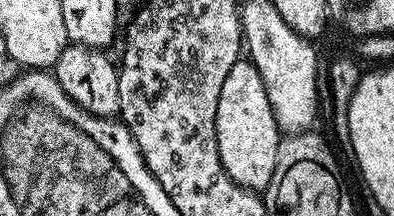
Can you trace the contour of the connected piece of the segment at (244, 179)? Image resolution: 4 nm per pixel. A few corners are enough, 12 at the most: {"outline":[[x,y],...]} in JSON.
{"outline":[[250,59],[225,74],[217,150],[243,188],[265,190],[281,129]]}

